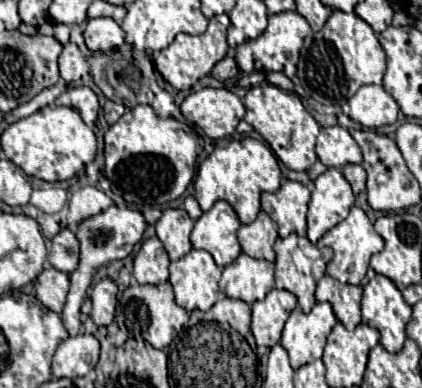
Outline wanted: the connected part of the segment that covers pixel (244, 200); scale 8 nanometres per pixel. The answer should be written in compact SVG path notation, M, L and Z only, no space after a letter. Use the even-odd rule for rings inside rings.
M243 137L229 141L229 145L225 147L217 145L215 151L199 163L195 177L195 199L199 201L199 207L203 211L209 211L213 203L223 199L231 203L241 223L251 223L261 211L259 195L263 191L275 193L279 189L279 183L281 183L281 171L271 147L253 137Z

